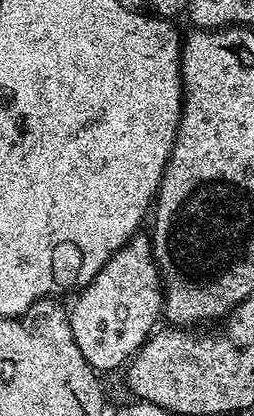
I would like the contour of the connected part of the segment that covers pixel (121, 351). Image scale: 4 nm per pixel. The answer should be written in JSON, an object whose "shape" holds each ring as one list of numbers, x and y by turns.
{"shape":[[138,232,94,276,89,286,75,295,76,303,70,306,72,335,78,352,97,372,116,370,125,365,132,355,148,341,157,329,164,308,164,287,160,269,152,255,152,239]]}

